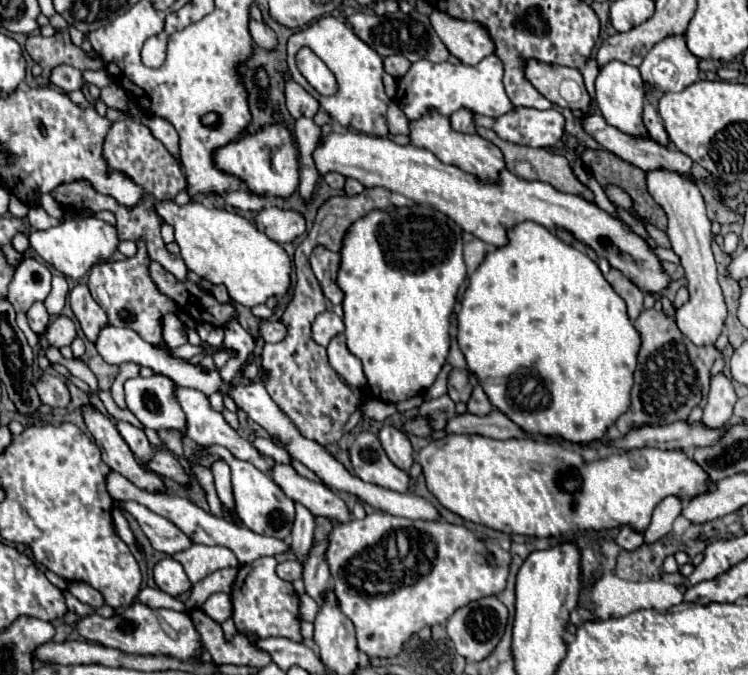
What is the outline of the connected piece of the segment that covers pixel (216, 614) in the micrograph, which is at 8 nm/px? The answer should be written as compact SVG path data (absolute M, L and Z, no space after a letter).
M212 594L208 596L208 600L200 606L210 618L214 618L214 622L222 624L224 620L228 620L232 616L232 602L230 602L230 596L228 594Z

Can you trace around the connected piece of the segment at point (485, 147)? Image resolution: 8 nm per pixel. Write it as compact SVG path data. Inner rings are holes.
M428 110L418 120L410 120L410 142L414 146L420 146L420 148L426 148L426 150L434 152L440 162L452 164L452 166L456 166L464 172L470 172L470 174L478 176L478 180L482 180L482 182L496 180L498 172L504 168L504 156L492 142L480 138L478 134L458 134L458 132L454 132L452 126L450 126L450 120L442 114L438 114L436 110Z

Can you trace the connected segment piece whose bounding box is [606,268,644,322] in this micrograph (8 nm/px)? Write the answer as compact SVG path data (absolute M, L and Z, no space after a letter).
M610 268L610 272L606 274L606 280L618 292L618 296L626 302L628 316L634 322L638 318L638 314L642 312L642 296L644 296L642 290L634 282L630 282L620 270L614 270L614 268Z

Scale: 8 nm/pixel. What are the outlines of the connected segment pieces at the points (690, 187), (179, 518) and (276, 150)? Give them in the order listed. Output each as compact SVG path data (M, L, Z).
M664 168L650 170L646 174L646 182L648 182L650 196L656 200L656 204L662 206L662 210L668 216L666 234L688 278L690 300L676 310L678 328L684 336L688 336L698 346L714 344L726 320L726 304L724 304L720 284L716 280L716 262L710 248L712 232L710 232L710 220L706 216L702 194L690 176L678 174L674 170L664 170Z
M114 470L110 474L106 474L106 490L108 490L110 498L114 498L114 500L120 500L120 502L134 500L134 502L146 506L148 510L156 512L158 516L164 516L166 520L176 524L182 532L186 532L192 538L194 544L208 544L208 546L220 544L220 546L230 548L238 556L240 564L254 562L260 556L278 556L278 554L284 554L284 552L292 552L292 546L286 540L254 534L246 526L236 526L236 524L232 524L232 522L228 522L224 518L212 516L210 512L206 512L200 506L192 504L188 498L180 498L180 496L174 496L170 492L148 492L148 490L142 490L142 488L134 486L128 478L124 478L122 474L118 474Z
M272 124L262 128L256 136L246 134L238 142L230 142L214 152L214 162L220 170L238 176L254 194L288 198L298 190L300 170L298 170L298 148L292 142L290 132L282 124Z

